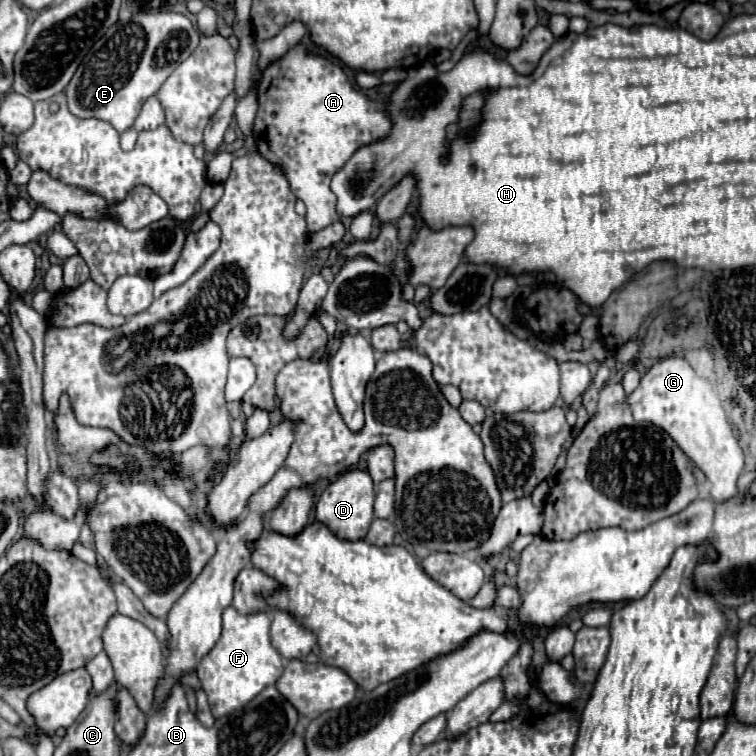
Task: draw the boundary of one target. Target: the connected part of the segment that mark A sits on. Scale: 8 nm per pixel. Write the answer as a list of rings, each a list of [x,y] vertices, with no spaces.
[[[295,45],[285,57],[279,61],[273,61],[259,83],[259,113],[255,119],[255,133],[257,133],[257,149],[259,153],[279,165],[291,185],[291,191],[295,197],[299,197],[307,207],[307,227],[309,231],[319,231],[335,221],[339,221],[339,215],[335,211],[335,195],[329,189],[331,177],[339,167],[345,165],[349,155],[357,151],[357,147],[363,147],[365,143],[371,143],[373,139],[381,139],[389,135],[391,123],[385,117],[383,111],[375,109],[371,111],[371,101],[361,91],[353,89],[347,75],[339,65],[333,65],[325,57],[307,55],[301,45]]]

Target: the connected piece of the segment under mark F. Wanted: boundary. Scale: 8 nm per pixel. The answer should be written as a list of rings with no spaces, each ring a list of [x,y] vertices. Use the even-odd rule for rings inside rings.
[[[227,607],[223,611],[221,639],[197,667],[201,689],[209,697],[209,705],[215,719],[245,707],[255,695],[259,695],[267,685],[273,685],[281,677],[283,657],[271,645],[269,627],[271,619],[265,611],[249,615],[241,615],[233,607]]]

